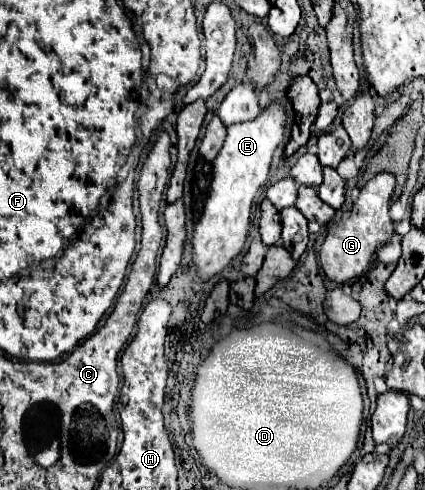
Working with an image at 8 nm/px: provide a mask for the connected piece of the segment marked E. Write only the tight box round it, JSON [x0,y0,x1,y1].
[193,103,285,281]

